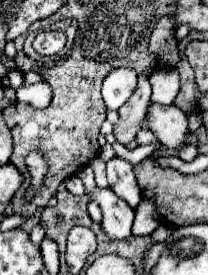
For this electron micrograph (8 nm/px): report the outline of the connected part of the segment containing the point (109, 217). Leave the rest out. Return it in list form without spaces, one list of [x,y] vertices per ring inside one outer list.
[[[84,166],[76,172],[76,176],[84,182],[86,190],[90,192],[90,198],[96,200],[102,208],[102,232],[110,240],[126,240],[132,236],[132,222],[134,222],[134,210],[130,204],[122,198],[118,198],[110,188],[96,188],[94,184],[94,172],[90,166]]]

